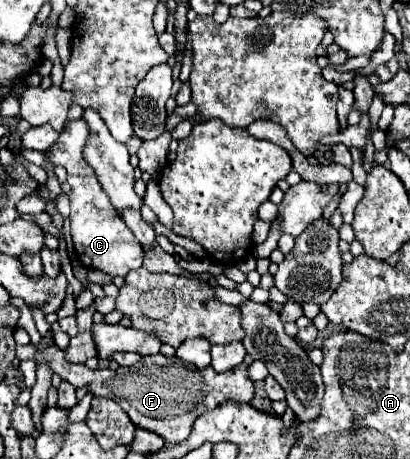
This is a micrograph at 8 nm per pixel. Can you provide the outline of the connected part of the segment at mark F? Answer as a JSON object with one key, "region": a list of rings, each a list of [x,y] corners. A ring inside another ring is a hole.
{"region":[[[18,345],[16,357],[20,361],[32,359],[34,363],[48,363],[54,373],[58,373],[64,381],[72,383],[74,387],[90,385],[90,391],[96,397],[106,397],[116,401],[132,419],[136,427],[148,429],[158,433],[166,439],[166,443],[180,443],[190,435],[190,429],[194,421],[206,413],[208,409],[214,409],[222,405],[224,401],[236,401],[236,403],[250,403],[254,397],[254,383],[248,377],[248,365],[240,363],[224,373],[216,373],[212,365],[198,369],[190,363],[182,363],[178,357],[164,357],[162,353],[142,357],[138,363],[130,367],[118,367],[118,369],[88,369],[86,365],[74,365],[66,361],[64,349],[52,345],[44,351],[38,351],[38,345]]]}

